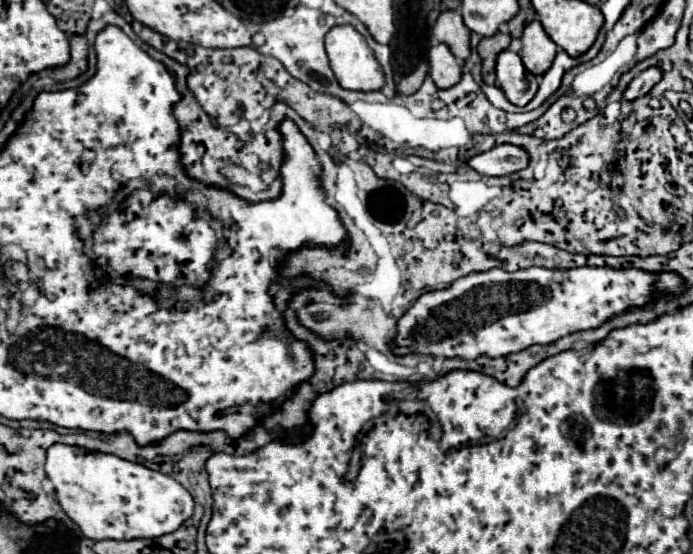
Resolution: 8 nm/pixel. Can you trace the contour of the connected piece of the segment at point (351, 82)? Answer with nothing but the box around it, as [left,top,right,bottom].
[326,25,384,91]

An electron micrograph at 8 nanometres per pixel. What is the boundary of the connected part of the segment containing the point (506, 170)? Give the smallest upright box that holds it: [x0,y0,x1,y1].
[468,143,528,175]

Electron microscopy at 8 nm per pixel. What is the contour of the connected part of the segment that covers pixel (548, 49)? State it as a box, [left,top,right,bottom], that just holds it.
[509,21,556,75]

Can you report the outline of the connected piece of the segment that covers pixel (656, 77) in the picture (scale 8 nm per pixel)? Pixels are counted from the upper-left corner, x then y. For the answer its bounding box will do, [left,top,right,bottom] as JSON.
[624,67,660,101]

